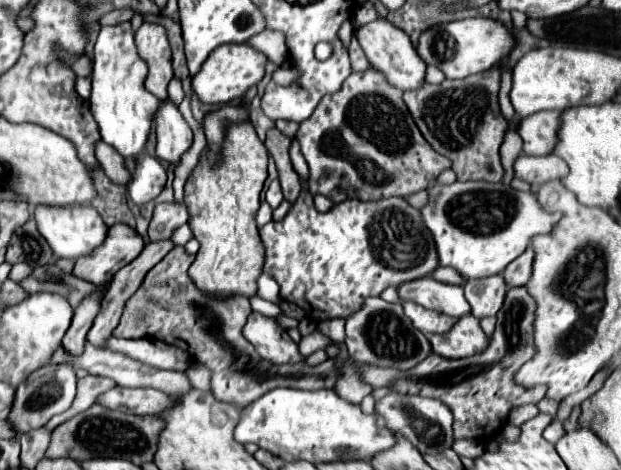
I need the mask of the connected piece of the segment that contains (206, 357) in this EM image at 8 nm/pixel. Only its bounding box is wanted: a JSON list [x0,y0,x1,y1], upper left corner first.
[116,246,338,408]

